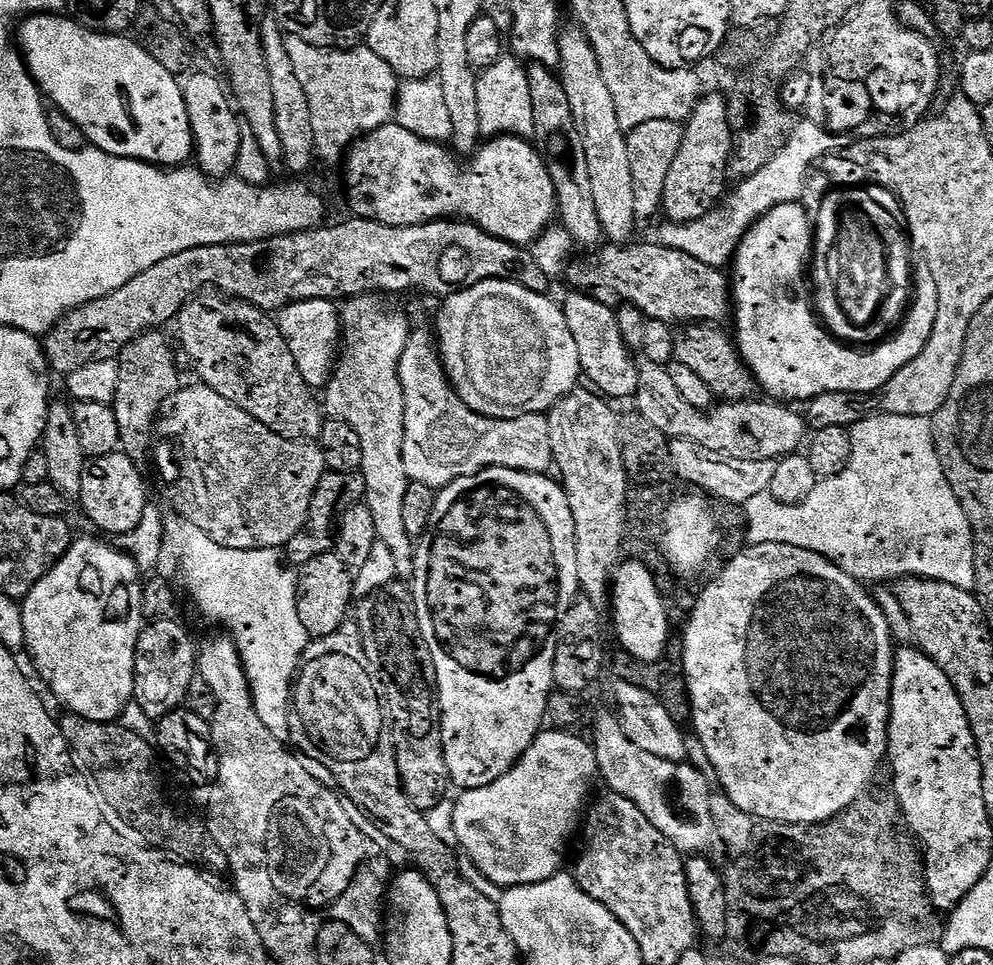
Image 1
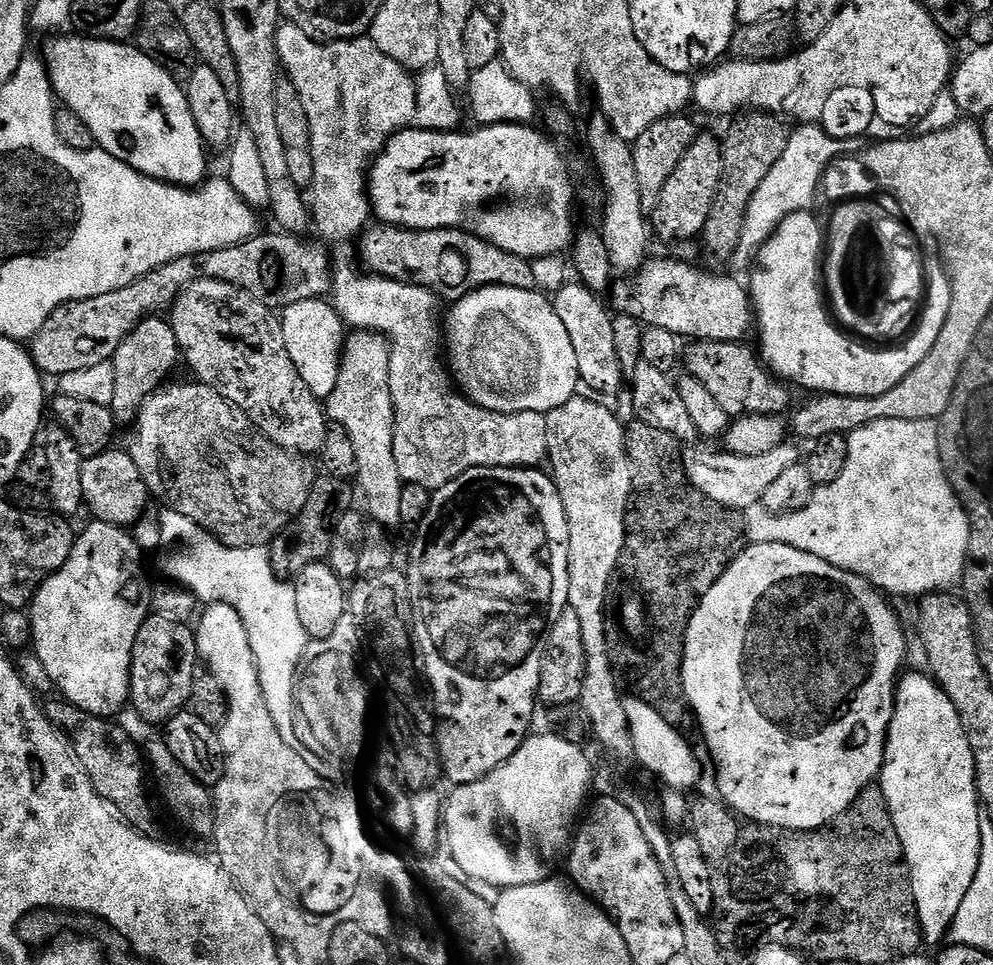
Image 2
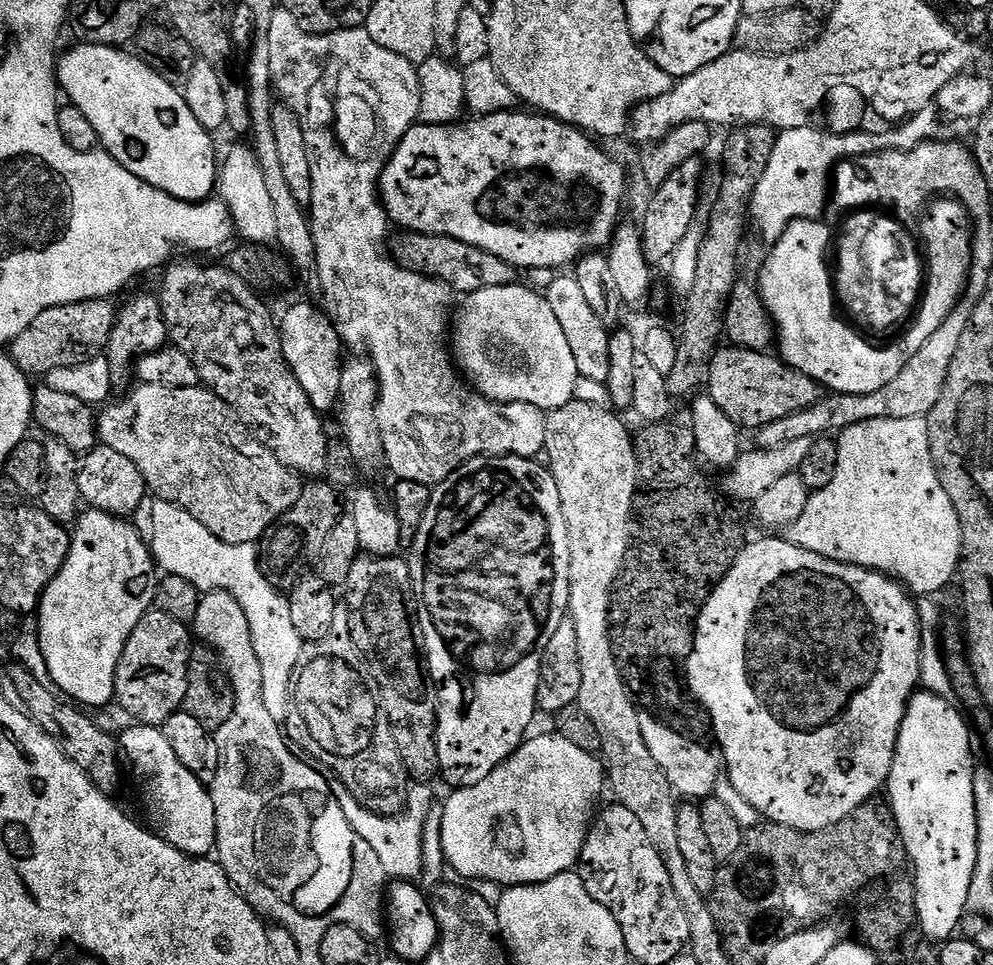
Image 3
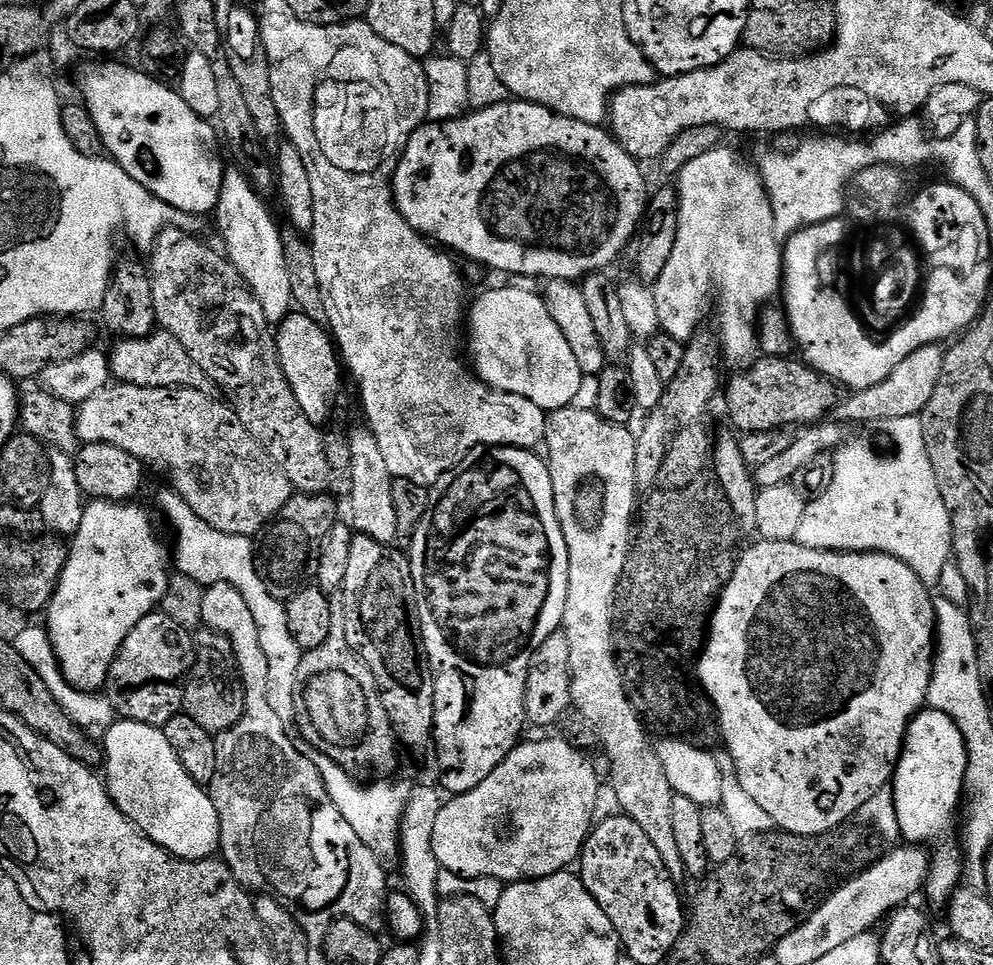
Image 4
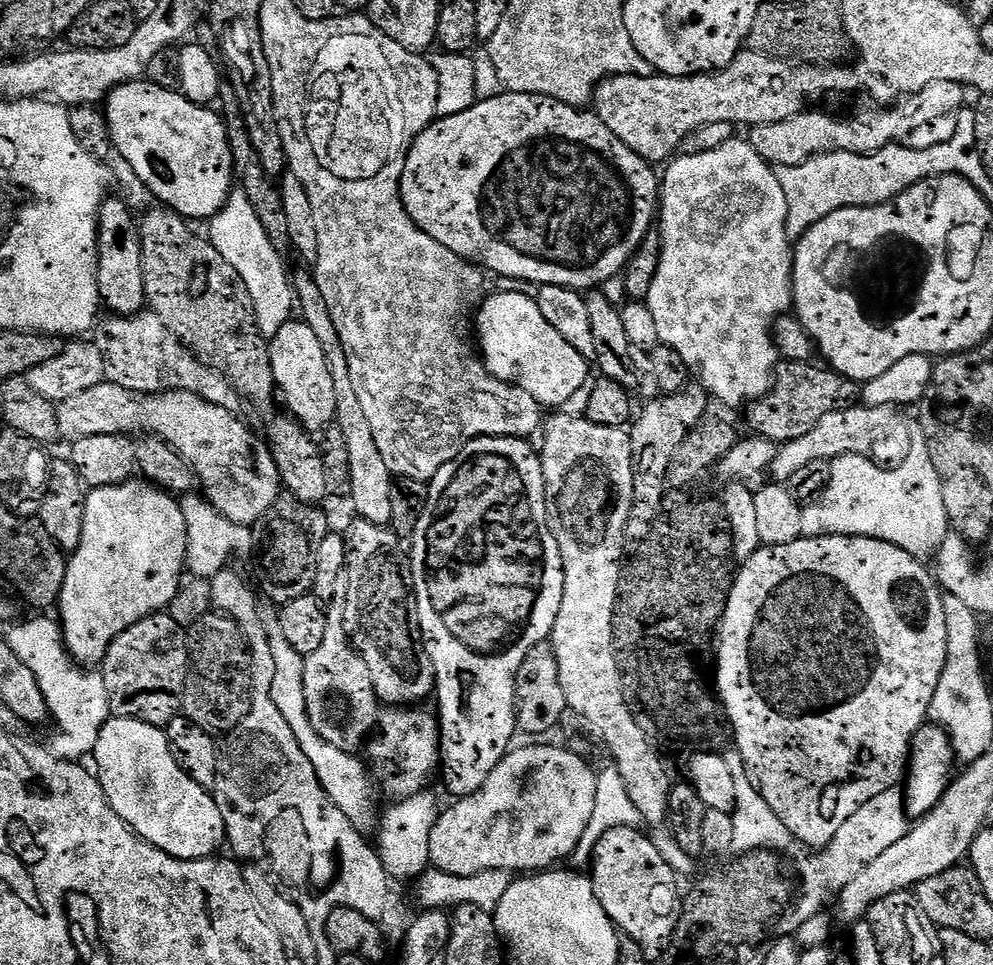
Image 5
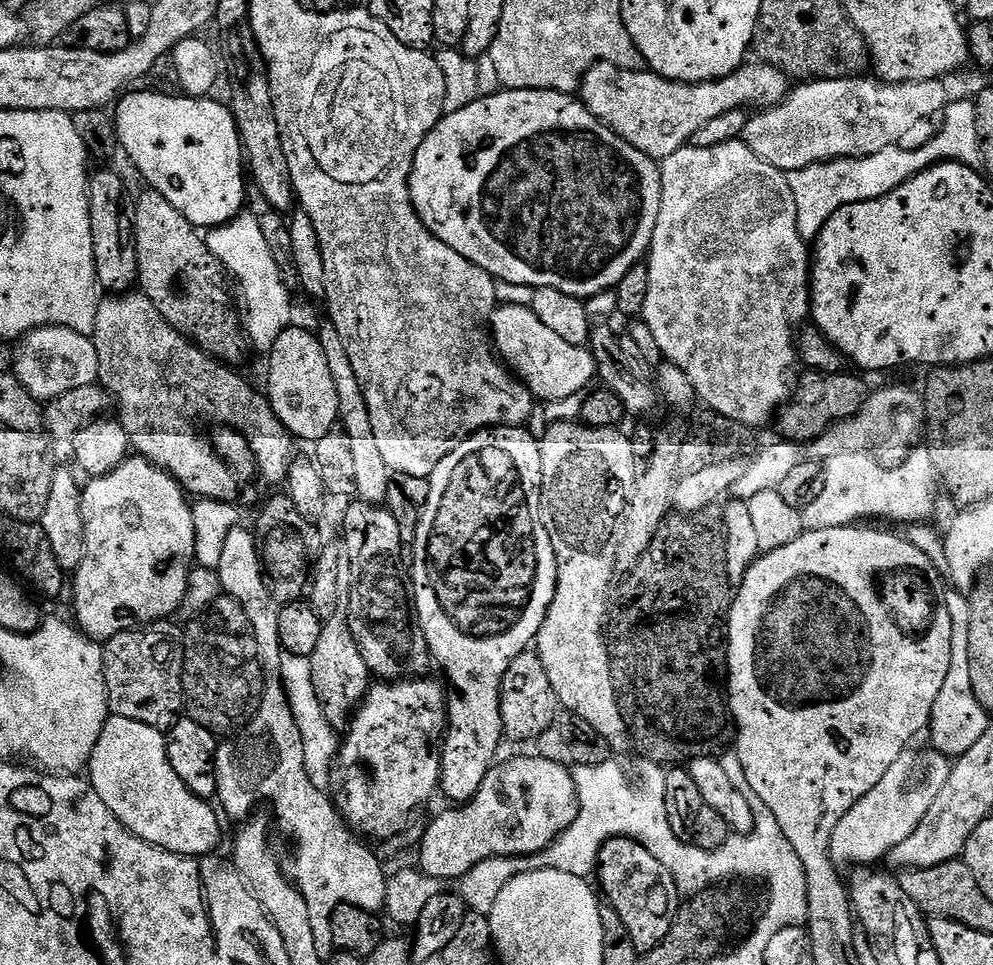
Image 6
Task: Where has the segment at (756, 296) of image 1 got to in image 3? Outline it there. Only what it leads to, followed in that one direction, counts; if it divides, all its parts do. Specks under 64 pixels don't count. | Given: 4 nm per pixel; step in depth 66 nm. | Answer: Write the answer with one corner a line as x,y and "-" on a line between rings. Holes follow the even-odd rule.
937,198
928,205
923,220
924,236
928,239
928,252
926,248
926,287
922,292
922,303
914,316
916,325
897,344
892,344
889,348
875,348
874,345
867,344
863,340
865,337
838,311
838,301
834,295
834,276
830,271
829,261
828,264
824,261
824,251
827,248
829,251
834,244
833,229
823,219
795,220
790,222
790,226
786,226
782,238
778,238
771,245
772,253
769,254
768,261
760,272
760,284
758,283
760,296
776,326
778,348
780,344
778,355
785,364
814,378
821,389
842,396
874,394
882,390
882,386
890,386
890,382
894,382
894,378
902,374
902,366
906,366
906,362
914,353
922,350
930,334
934,334
934,330
938,330
942,322
946,322
946,318
956,309
957,304
961,303
966,292
968,274
972,270
974,228
964,205
951,198

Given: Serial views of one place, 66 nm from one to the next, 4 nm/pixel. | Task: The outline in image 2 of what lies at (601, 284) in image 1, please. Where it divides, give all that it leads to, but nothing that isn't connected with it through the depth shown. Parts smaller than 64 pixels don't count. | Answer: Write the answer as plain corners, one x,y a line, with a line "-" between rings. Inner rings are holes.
645,259
644,263
631,273
627,278
620,278
612,284
610,297
612,296
611,307
617,313
625,316
633,316
640,321
641,325
647,327
658,327
668,330
677,338
692,336
693,341
698,340
731,340
740,342
745,339
744,335
754,328
754,309
750,292
744,288
732,276
715,276
704,268
695,268
684,260
652,260

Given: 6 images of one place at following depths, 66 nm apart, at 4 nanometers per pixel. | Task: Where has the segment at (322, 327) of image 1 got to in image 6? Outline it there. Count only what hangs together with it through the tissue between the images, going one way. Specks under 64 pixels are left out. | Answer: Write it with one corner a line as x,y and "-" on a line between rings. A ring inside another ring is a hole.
290,326
272,343
271,352
267,353
268,360
268,388
266,395
272,403
274,414
282,422
282,426
297,441
309,440
315,442
326,438
337,427
340,415
338,414
338,389
334,387
334,378
330,374
330,365
326,363
326,354
320,345
320,337
315,331
307,332
304,328

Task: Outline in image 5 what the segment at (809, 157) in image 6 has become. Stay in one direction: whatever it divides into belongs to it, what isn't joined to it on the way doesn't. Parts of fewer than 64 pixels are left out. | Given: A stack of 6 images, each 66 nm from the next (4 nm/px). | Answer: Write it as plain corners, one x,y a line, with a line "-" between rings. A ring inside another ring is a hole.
930,82
912,96
905,96
891,106
871,106
864,108
853,120
843,120
828,112
805,110
786,118
784,122
757,124
751,129
750,143
766,163
777,169
798,166
811,156
821,156
824,152
849,152
869,156
871,152
882,150
888,144
907,141
911,132
936,124
948,115
959,113
965,107
965,85
958,82

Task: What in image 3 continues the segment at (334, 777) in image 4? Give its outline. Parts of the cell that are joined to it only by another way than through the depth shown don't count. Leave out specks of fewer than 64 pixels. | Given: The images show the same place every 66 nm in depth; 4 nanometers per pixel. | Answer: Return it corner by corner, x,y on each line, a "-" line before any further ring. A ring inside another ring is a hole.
336,782
332,784
332,792
339,800
343,813
355,833
364,842
369,843
370,850
378,857
379,869
386,872
392,880
417,881
423,868
423,830
425,820
433,804
436,802
432,786
426,782
413,783
405,797
404,807
395,814
383,814
371,808
364,808
360,801
353,798
344,785

